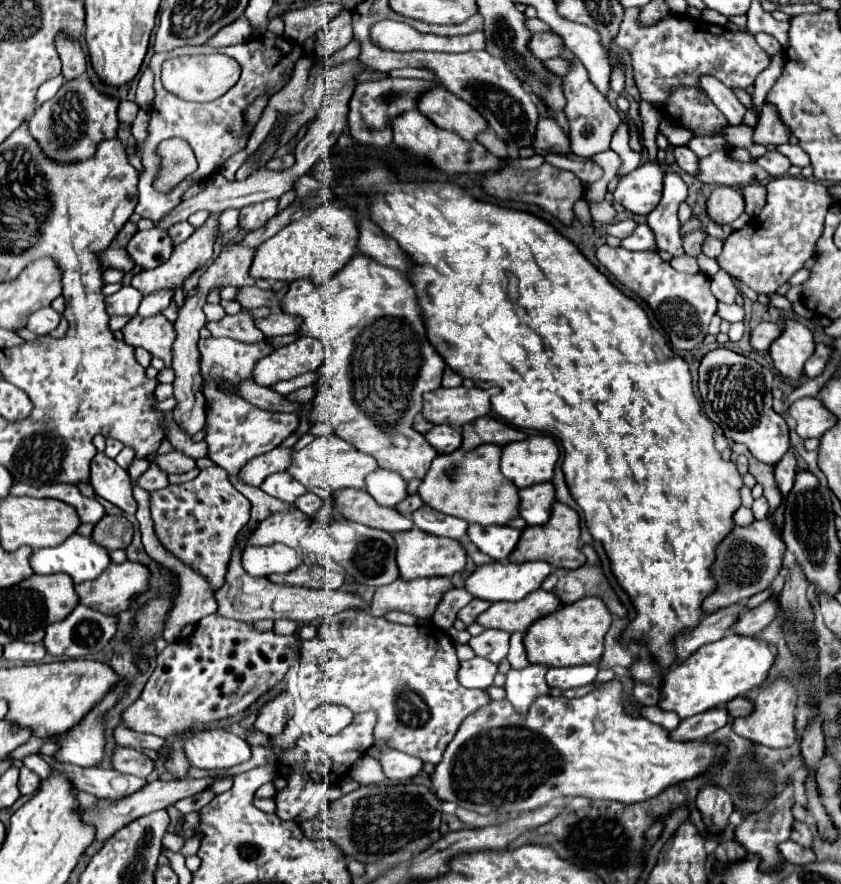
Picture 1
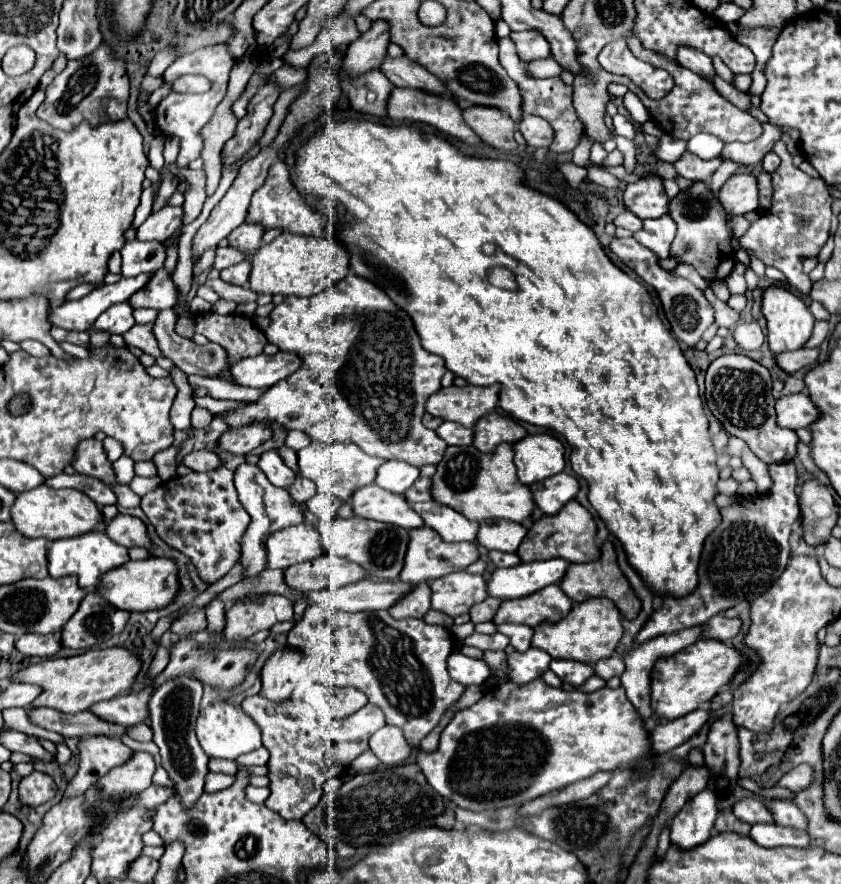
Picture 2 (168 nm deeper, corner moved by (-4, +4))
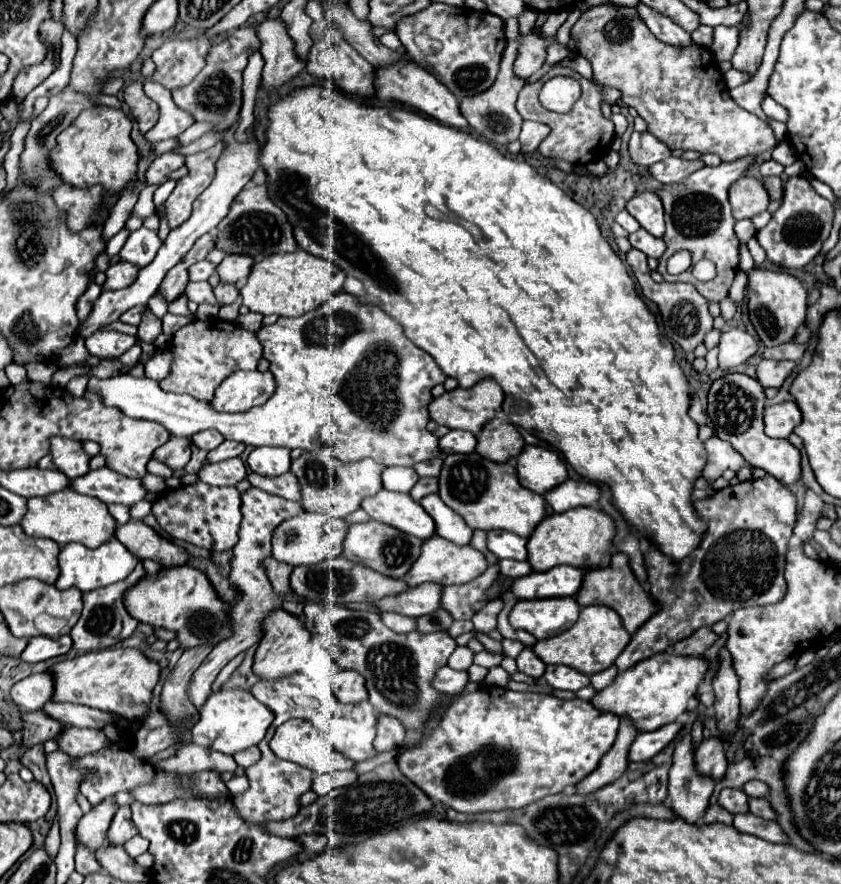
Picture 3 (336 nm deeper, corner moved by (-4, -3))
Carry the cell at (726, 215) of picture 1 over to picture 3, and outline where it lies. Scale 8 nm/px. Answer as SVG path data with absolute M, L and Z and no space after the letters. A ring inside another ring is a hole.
M743 175L731 185L729 201L733 207L735 219L751 219L767 209L769 195L767 195L761 179Z

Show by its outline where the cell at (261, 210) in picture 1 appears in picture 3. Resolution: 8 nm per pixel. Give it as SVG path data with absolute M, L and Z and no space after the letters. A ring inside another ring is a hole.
M233 255L233 257L225 257L219 265L217 265L217 275L219 275L219 283L233 283L237 287L241 287L245 283L245 279L249 277L253 259L245 257L245 255Z

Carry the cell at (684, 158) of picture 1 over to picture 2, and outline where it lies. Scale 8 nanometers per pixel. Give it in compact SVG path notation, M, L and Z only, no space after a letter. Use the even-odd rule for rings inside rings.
M663 134L659 138L659 148L655 150L655 156L659 160L665 160L665 162L677 162L685 152L687 152L687 142L685 140L677 140L669 134Z

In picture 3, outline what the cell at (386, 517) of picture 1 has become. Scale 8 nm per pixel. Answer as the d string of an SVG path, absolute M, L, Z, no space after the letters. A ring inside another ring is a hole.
M381 489L377 495L373 495L373 499L365 499L361 507L369 513L371 519L419 539L429 539L435 533L433 519L417 501L411 499L409 493L393 493Z

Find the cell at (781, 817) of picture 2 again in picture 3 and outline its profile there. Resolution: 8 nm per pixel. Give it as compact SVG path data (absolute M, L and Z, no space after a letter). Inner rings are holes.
M749 799L749 811L757 817L765 817L765 819L775 819L775 813L769 807L767 799Z

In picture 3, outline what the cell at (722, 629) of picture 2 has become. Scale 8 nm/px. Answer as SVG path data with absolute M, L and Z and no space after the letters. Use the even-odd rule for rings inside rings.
M701 629L701 631L695 631L691 637L683 639L683 641L677 641L673 645L673 651L677 655L687 655L687 657L699 657L705 653L707 647L713 645L713 641L717 639L717 635L711 631L711 629Z

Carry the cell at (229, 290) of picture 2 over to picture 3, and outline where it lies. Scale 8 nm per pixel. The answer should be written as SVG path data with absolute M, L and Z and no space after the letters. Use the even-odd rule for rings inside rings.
M199 281L199 283L187 283L185 287L185 297L189 301L195 303L211 303L217 305L217 299L213 295L213 287L207 281Z

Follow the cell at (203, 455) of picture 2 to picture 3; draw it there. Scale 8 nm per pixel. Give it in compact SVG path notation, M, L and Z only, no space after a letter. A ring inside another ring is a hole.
M239 457L227 459L221 463L205 465L199 469L199 481L215 487L235 487L241 479L247 477L247 469Z

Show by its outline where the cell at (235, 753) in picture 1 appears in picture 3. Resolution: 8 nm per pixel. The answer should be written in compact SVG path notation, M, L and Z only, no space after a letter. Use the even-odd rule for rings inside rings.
M219 689L209 695L201 709L199 723L191 729L193 743L235 755L237 751L257 745L265 737L269 725L273 723L273 717L273 711L265 703L257 701L249 689Z

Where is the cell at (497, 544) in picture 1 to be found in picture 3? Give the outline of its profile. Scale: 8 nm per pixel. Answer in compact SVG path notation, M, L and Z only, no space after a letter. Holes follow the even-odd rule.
M489 531L487 533L487 547L493 551L497 559L527 559L527 539L513 535L509 531Z

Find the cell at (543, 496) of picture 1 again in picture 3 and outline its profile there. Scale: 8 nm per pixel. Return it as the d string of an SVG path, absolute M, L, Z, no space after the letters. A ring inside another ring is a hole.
M567 479L565 483L557 485L557 489L545 495L545 501L555 509L555 513L563 513L573 507L589 507L595 505L601 497L601 489L595 483L587 481L573 481Z

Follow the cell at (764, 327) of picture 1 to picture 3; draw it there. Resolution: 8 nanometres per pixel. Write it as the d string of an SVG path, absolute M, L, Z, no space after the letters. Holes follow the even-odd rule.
M729 329L721 333L719 341L719 369L731 369L741 363L745 363L751 355L757 351L757 341L741 331L741 329Z

